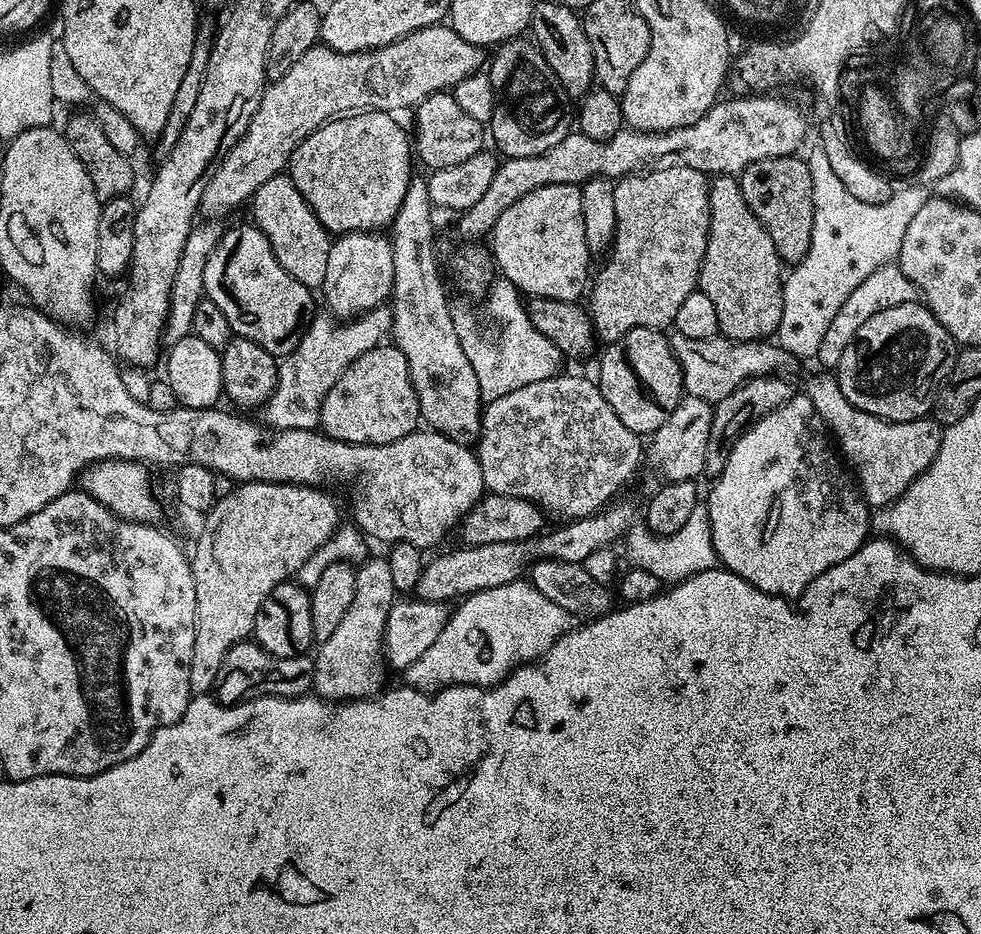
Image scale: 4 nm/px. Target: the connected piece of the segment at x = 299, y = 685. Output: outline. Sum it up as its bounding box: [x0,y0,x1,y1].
[211,642,314,704]

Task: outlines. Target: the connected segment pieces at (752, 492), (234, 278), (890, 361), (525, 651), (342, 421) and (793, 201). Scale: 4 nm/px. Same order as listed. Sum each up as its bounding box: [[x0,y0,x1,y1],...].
[[706,394,870,598],[204,223,316,358],[838,303,958,422],[406,583,574,690],[318,342,421,444],[738,154,814,266]]

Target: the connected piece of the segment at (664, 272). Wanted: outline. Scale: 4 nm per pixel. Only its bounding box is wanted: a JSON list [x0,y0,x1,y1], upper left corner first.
[594,168,714,342]

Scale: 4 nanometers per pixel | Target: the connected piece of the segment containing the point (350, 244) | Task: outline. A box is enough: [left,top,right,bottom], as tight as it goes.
[322,232,394,318]

